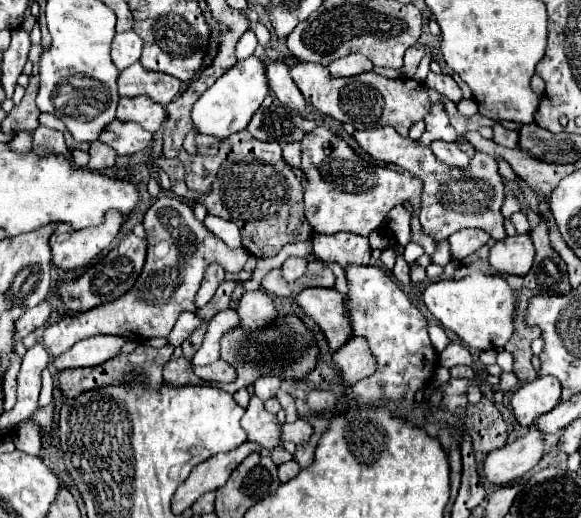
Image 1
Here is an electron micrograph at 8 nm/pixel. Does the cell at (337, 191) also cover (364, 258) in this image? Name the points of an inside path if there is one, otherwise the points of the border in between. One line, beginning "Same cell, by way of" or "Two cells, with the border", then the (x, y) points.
Two cells, with the border (315, 233), (333, 234), (336, 232), (344, 231), (368, 237)

